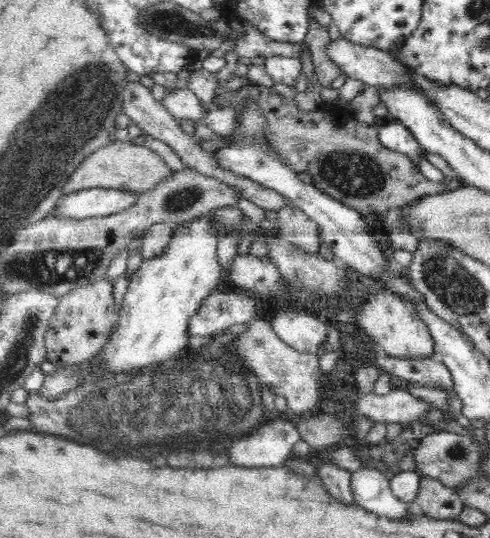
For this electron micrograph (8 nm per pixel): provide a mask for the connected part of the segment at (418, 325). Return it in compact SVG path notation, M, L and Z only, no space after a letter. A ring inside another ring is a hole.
M383 290L382 293L372 294L356 313L356 319L370 340L391 358L429 358L435 352L435 344L428 327L418 317L412 303L406 299Z

